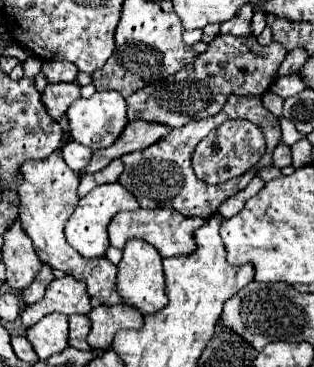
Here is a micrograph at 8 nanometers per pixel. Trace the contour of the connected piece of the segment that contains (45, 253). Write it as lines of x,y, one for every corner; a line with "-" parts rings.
61,149
51,153
45,159
39,161
27,161
19,169
23,183
17,189
19,195
19,223
23,231
31,237
35,245
35,253
39,255
41,263
49,265
51,269
61,269
67,275
73,275
77,281
83,281
87,285
87,295
97,297
105,305
117,305
121,303
119,293
115,291
115,277
117,267
109,263
105,257
101,259
85,259
81,257
65,239
63,227
67,219
71,217
71,211
79,203
77,197
77,185
79,175
67,167
63,161

